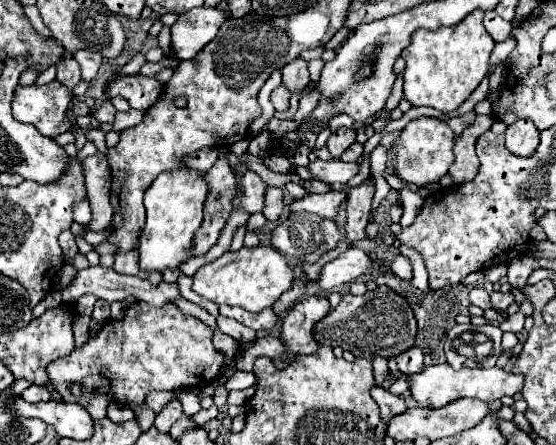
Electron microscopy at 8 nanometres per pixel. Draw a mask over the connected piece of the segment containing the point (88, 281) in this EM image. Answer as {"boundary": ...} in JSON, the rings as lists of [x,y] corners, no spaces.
{"boundary":[[[89,266],[89,268],[77,272],[75,280],[63,290],[63,300],[67,300],[67,302],[75,302],[75,300],[79,300],[83,294],[93,294],[93,296],[103,298],[103,300],[107,300],[107,302],[125,300],[125,298],[133,296],[133,298],[143,300],[143,302],[153,304],[153,306],[163,306],[163,304],[173,302],[175,298],[179,298],[177,284],[161,282],[159,286],[153,286],[153,284],[149,284],[147,280],[141,280],[141,278],[137,278],[137,276],[121,276],[121,274],[117,274],[115,270],[111,270],[111,268],[103,268],[103,266]]]}

